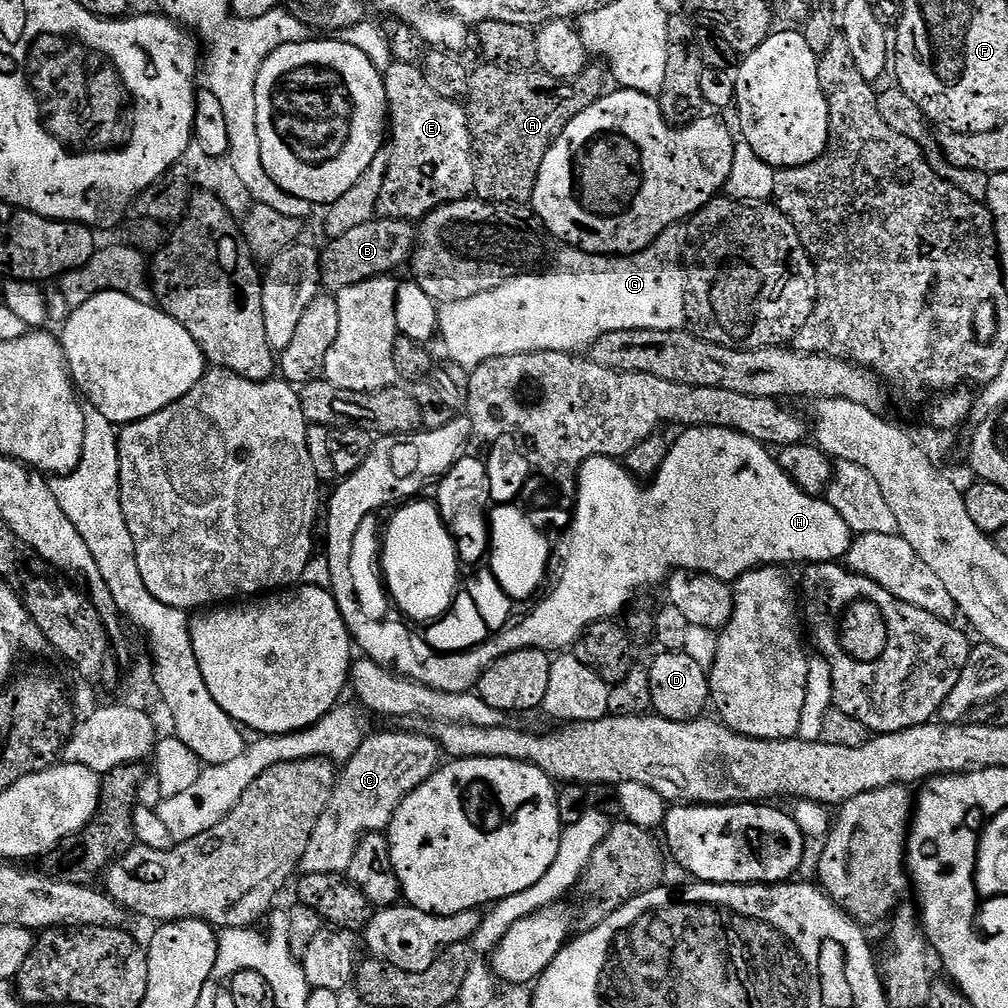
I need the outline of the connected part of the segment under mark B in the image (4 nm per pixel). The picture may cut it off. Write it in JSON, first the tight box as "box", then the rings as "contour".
{"box":[320,218,418,293],"contour":[[[375,218],[336,239],[329,239],[327,243],[328,249],[323,249],[320,262],[320,279],[325,289],[332,288],[328,290],[338,293],[346,286],[395,273],[395,268],[403,264],[405,267],[416,250],[418,228],[411,220]]]}

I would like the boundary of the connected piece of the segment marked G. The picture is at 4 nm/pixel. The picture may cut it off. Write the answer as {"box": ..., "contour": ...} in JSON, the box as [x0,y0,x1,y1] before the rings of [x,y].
{"box":[438,226,686,370],"contour":[[[673,226],[643,252],[613,258],[573,251],[568,264],[557,272],[516,276],[494,290],[466,298],[462,302],[439,305],[438,336],[444,339],[447,359],[471,370],[482,362],[499,356],[517,356],[523,352],[571,352],[591,349],[593,342],[614,330],[666,330],[679,332],[685,327],[686,268],[682,257],[686,252],[686,232]]]}

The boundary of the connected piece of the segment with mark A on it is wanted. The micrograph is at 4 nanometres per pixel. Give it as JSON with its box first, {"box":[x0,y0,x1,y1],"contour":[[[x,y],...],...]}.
{"box":[466,62,605,205],"contour":[[[496,62],[481,63],[480,69],[472,72],[472,84],[466,97],[468,129],[472,135],[472,151],[476,161],[475,195],[489,204],[523,205],[531,201],[534,186],[538,182],[538,170],[542,170],[542,158],[553,142],[566,130],[566,126],[586,106],[605,95],[604,72],[596,62],[589,63],[579,78],[565,82],[555,80],[543,70],[517,70]]]}

